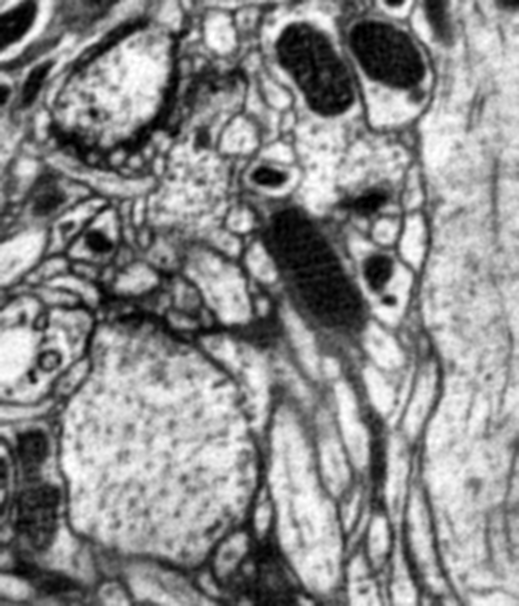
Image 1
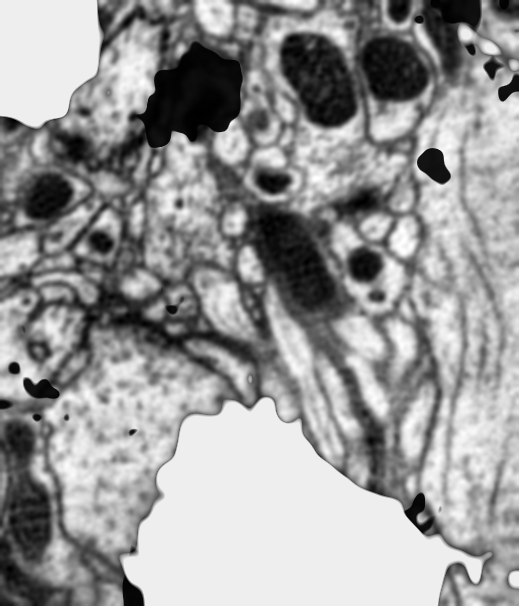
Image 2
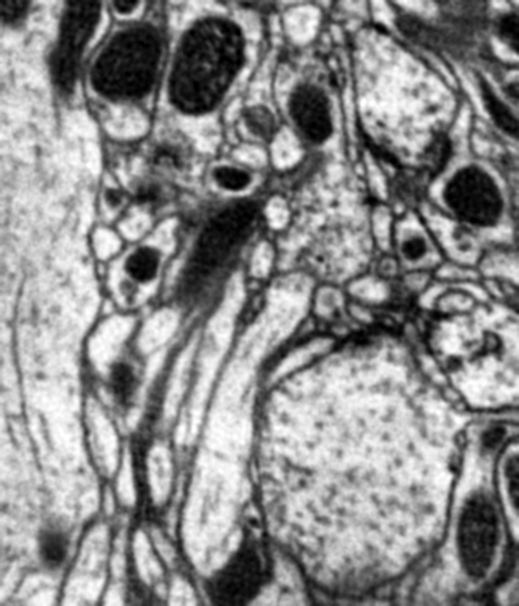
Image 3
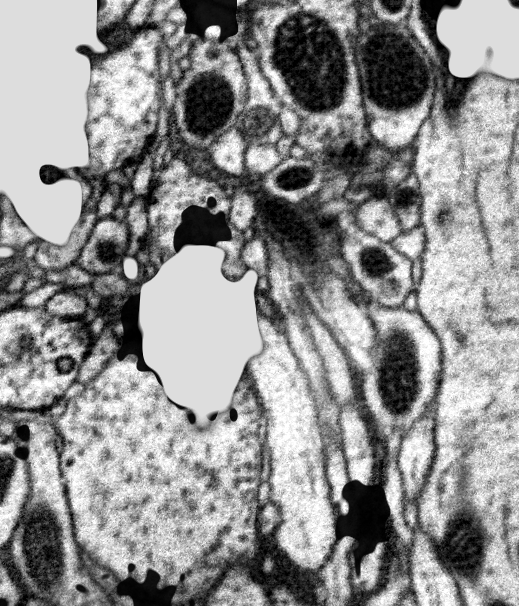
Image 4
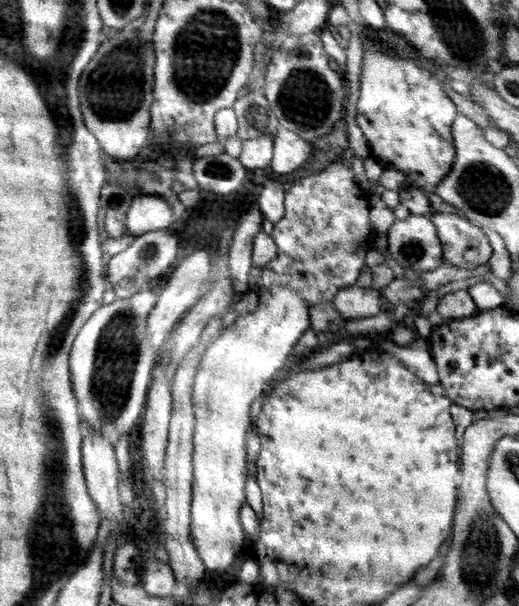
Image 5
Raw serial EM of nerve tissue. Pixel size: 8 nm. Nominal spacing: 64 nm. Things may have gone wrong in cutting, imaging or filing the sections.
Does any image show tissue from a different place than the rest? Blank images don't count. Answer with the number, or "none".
none

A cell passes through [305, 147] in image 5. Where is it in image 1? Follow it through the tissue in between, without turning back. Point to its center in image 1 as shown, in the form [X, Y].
[241, 137]

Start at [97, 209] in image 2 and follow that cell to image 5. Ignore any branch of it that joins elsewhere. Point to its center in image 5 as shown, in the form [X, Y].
[463, 244]

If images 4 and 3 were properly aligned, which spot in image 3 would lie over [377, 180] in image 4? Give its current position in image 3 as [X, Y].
[141, 180]

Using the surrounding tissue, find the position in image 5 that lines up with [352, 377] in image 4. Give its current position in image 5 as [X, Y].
[158, 365]

